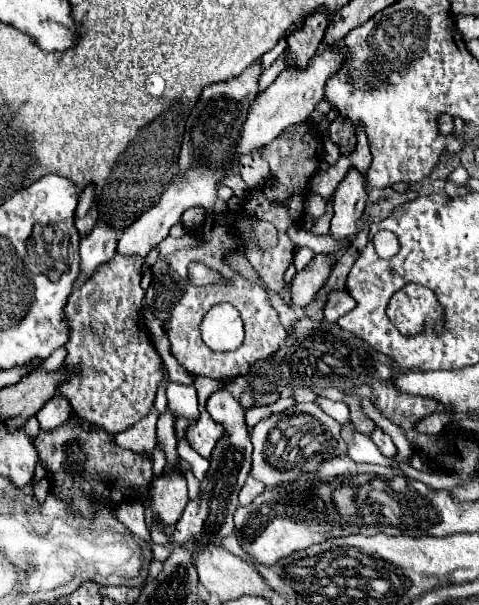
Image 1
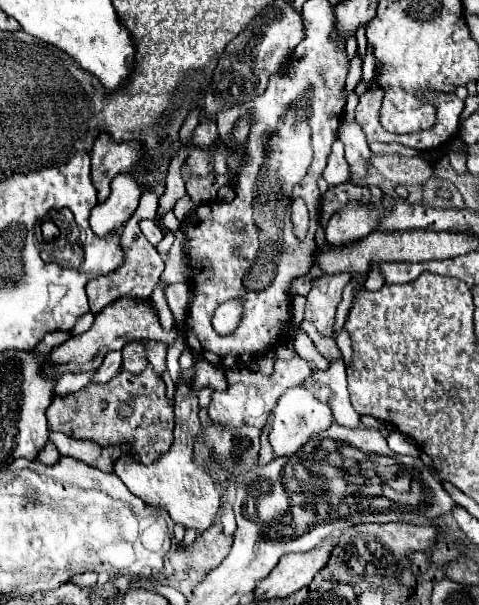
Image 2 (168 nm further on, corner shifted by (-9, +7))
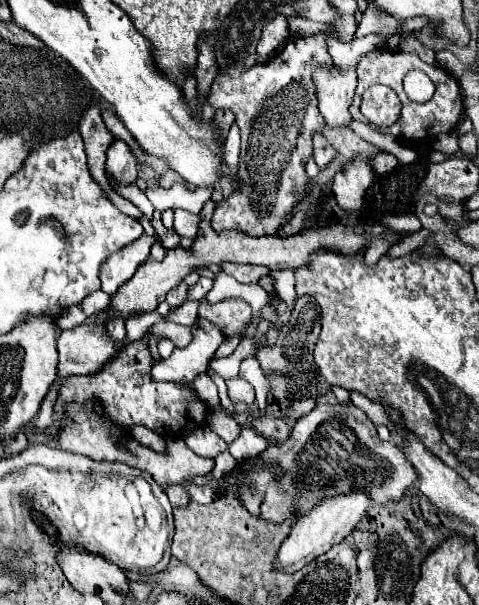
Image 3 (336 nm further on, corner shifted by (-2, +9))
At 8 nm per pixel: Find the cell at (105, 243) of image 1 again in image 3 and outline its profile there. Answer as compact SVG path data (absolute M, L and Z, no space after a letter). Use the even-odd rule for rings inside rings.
M117 139L111 145L111 151L107 151L107 175L111 177L113 183L121 185L131 185L137 181L137 161L131 149L127 147L125 141Z

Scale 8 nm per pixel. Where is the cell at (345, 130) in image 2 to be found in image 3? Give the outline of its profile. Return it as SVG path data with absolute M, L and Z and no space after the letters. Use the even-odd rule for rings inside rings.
M339 67L331 71L319 69L315 71L315 85L319 97L319 111L331 127L349 127L353 117L349 113L349 105L353 103L357 75L355 71L343 73Z

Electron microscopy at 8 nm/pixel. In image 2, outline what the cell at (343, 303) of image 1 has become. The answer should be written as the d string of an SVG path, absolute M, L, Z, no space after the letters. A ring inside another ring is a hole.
M372 269L366 279L366 289L380 289L384 285L384 273L380 269Z

